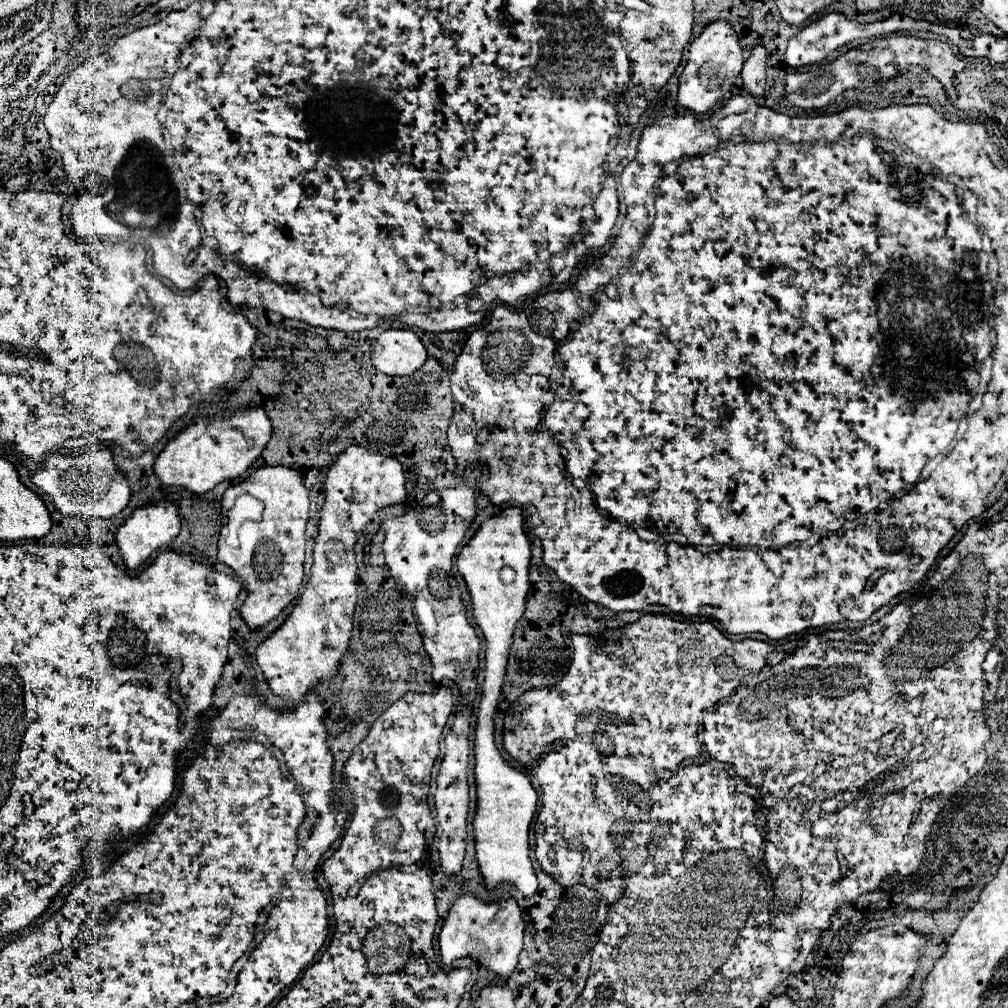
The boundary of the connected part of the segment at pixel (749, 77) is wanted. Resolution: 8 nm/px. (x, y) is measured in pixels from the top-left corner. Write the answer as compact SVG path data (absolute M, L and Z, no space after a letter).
M757 44L749 56L749 60L743 64L741 78L743 78L743 88L761 98L763 96L763 86L765 86L765 68L767 68L767 50L763 44Z

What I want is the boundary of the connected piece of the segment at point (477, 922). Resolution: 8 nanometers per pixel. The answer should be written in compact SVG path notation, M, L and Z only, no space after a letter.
M471 892L461 894L449 908L449 914L439 932L441 958L449 966L457 958L471 956L481 966L487 966L499 976L507 978L517 968L519 952L523 948L523 928L525 924L521 908L511 894L499 898L497 902L483 902Z

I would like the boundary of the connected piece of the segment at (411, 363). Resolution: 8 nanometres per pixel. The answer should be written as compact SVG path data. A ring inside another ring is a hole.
M385 330L371 344L371 360L379 372L407 376L425 364L427 350L413 330Z

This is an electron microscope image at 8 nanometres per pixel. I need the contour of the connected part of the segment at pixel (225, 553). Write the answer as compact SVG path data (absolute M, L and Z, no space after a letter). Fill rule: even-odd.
M265 466L255 472L241 484L229 486L223 494L221 504L233 504L237 496L241 494L251 494L259 498L265 508L263 508L263 520L259 522L247 522L239 528L235 540L227 540L227 528L221 528L219 532L219 562L225 562L235 570L235 574L245 582L247 588L247 598L245 604L241 606L241 616L247 622L249 628L261 628L263 624L271 622L279 612L295 598L301 582L303 582L303 560L305 560L305 524L309 520L309 490L301 482L301 474L293 468L285 466Z

